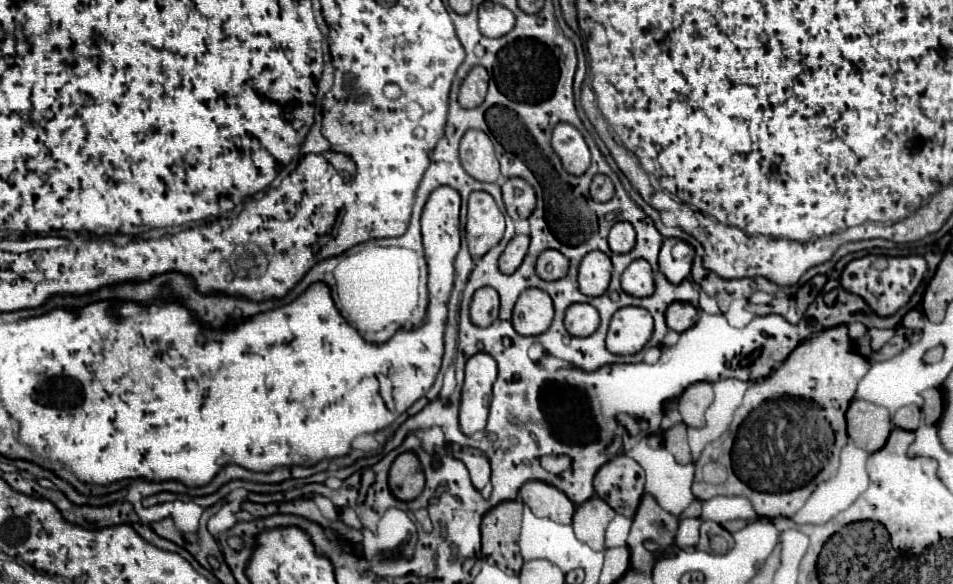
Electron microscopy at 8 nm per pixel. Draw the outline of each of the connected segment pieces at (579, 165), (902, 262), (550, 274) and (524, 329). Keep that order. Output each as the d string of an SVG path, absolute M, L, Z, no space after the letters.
M558 124L552 130L552 148L560 156L568 174L582 176L590 166L590 150L582 134L572 124Z
M864 256L858 260L852 260L844 272L842 272L842 288L858 294L860 298L866 300L866 304L874 310L874 314L878 316L892 316L896 310L900 310L916 292L916 288L920 286L924 272L926 272L926 260L922 256L904 256L904 258L888 258L886 264L882 264L886 260L876 258L876 256Z
M544 250L536 262L536 274L542 280L560 280L568 272L568 258L558 250Z
M528 288L520 294L514 306L512 324L514 330L522 336L538 336L548 330L548 326L552 324L552 316L552 298L538 288Z

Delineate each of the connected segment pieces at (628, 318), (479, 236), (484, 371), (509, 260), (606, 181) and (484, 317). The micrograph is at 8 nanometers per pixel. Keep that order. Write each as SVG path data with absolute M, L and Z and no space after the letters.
M620 308L608 328L606 348L612 354L636 354L644 348L644 344L650 340L654 330L654 322L648 310L644 308Z
M472 192L468 198L466 240L474 258L494 248L504 234L504 216L488 192Z
M478 352L466 362L466 380L460 400L460 430L466 436L486 428L496 374L496 360L486 352Z
M518 234L508 242L506 250L502 252L502 256L498 260L498 268L502 274L516 272L516 268L522 264L522 260L528 252L528 244L530 244L530 238L526 234Z
M596 174L592 184L590 184L590 196L596 202L608 202L614 196L614 184L608 176L604 174Z
M484 286L480 290L474 292L474 298L472 298L472 304L470 304L470 320L472 324L484 328L484 326L490 326L496 316L498 316L498 292L490 286Z

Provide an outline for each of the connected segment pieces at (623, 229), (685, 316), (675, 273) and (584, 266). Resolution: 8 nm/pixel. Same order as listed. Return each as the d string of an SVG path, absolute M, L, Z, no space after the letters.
M618 222L612 226L612 230L608 234L610 250L616 254L626 254L634 248L634 238L636 238L636 232L634 232L632 224L630 222Z
M674 302L666 310L666 324L674 332L684 332L698 322L698 310L688 302Z
M666 238L664 240L664 246L660 250L660 258L658 258L658 264L660 264L660 272L672 282L672 284L680 284L682 280L686 280L690 276L690 266L692 266L692 254L688 254L686 258L682 260L676 260L672 256L672 246L676 244L678 240L674 238Z
M594 250L594 252L586 254L582 258L580 270L578 270L580 292L584 292L586 296L604 294L610 284L610 276L612 276L612 262L604 252Z

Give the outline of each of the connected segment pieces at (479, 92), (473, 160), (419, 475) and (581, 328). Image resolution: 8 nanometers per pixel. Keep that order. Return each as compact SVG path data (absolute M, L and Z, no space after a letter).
M474 66L468 76L464 78L460 92L458 92L458 104L462 108L476 108L484 102L486 90L488 90L488 72L484 66Z
M468 130L460 140L462 166L480 182L496 182L500 178L500 164L494 154L492 140L482 130Z
M414 452L400 454L388 474L390 492L404 502L414 500L424 490L424 472Z
M572 304L566 310L564 324L572 336L590 336L596 332L600 324L600 316L596 308L590 304Z

